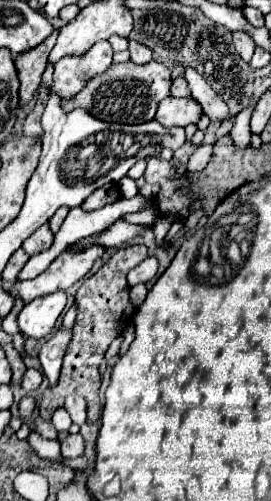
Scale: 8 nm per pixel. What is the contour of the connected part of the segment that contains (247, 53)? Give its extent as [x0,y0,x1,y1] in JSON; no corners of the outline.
[233,31,255,61]

